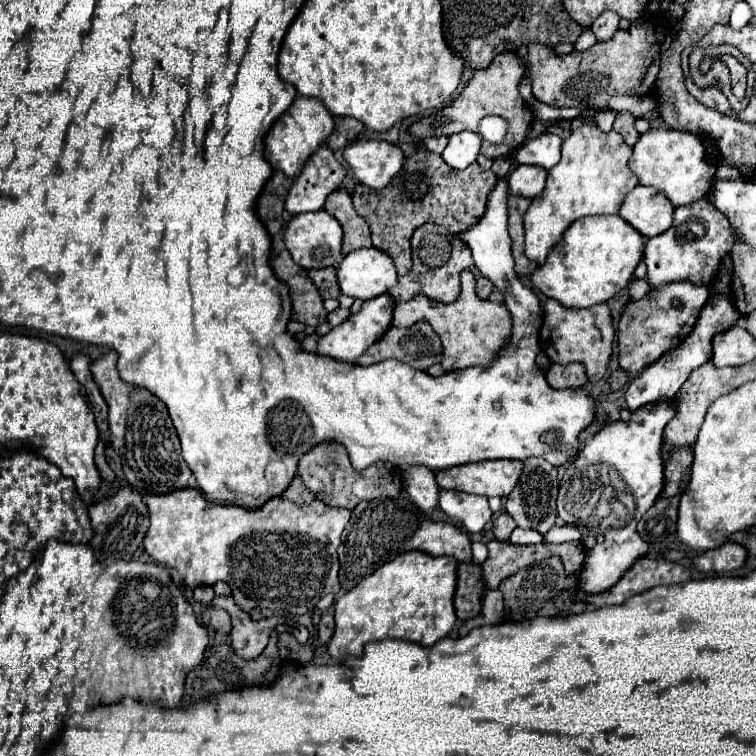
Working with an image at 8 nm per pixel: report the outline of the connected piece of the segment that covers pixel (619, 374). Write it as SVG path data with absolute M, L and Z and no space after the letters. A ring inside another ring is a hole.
M615 369L611 371L609 375L609 385L611 385L611 391L621 391L629 381L629 375L623 371L623 369Z

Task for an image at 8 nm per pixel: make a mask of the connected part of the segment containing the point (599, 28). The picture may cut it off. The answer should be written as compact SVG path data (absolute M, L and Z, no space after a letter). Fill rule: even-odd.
M603 11L599 17L597 17L597 21L593 21L593 25L591 25L591 31L595 33L595 37L599 39L599 41L607 41L607 39L611 39L613 35L615 35L615 31L619 29L619 15L615 13L615 11Z

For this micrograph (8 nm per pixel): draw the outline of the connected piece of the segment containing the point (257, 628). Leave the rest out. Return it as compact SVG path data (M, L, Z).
M213 597L213 605L225 609L231 615L231 647L233 651L243 657L243 659L255 659L259 653L265 649L269 631L277 625L283 623L283 619L261 619L253 621L249 615L245 615L233 601L233 597Z

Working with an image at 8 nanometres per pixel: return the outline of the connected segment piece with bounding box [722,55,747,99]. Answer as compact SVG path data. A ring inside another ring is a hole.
M723 55L722 57L729 73L731 73L731 89L733 89L733 95L737 99L743 99L745 97L745 67L731 55Z

